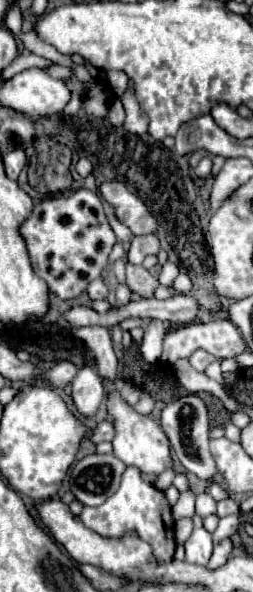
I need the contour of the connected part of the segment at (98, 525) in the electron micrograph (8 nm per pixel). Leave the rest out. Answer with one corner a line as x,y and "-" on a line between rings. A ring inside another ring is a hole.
126,468
120,488
116,494
112,494
104,504
96,506
96,508
88,508
84,506
80,520
94,532
102,534
102,536
120,536
124,532
136,532
140,538
148,540
156,552
158,558
162,560
170,560
174,554
174,520
172,520
172,512
170,506
166,502
166,496
162,490
154,488
152,484
146,484
140,478
140,470
138,468

